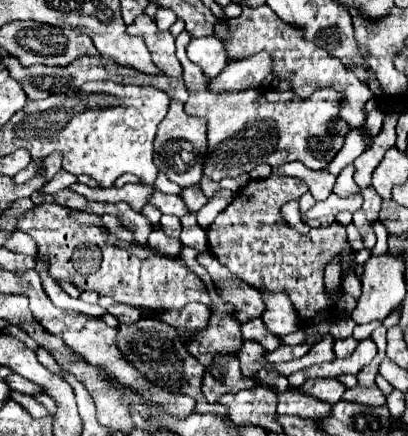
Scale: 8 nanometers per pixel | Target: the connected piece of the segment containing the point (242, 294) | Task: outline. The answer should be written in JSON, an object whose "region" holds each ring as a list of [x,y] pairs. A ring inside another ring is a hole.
{"region":[[[210,250],[202,252],[198,256],[198,262],[210,272],[210,276],[218,288],[218,294],[224,300],[230,300],[230,304],[238,306],[238,316],[242,316],[242,322],[264,314],[266,304],[264,304],[264,298],[260,296],[260,292],[254,290],[252,286],[248,286],[246,282],[238,280],[238,276],[234,276],[226,266],[222,266],[216,260],[216,256],[210,254]]]}

